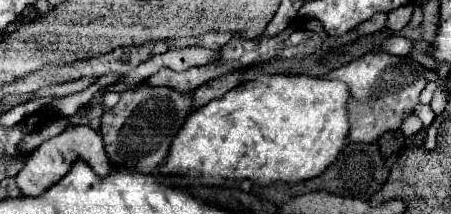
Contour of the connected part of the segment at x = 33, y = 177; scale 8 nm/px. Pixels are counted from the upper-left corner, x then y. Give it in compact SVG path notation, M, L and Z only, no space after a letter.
M69 127L63 133L59 133L57 137L53 137L51 141L41 143L25 161L25 167L17 173L17 187L21 189L23 195L41 195L49 185L53 185L55 181L59 181L71 167L73 159L85 159L95 171L97 175L107 175L109 173L109 159L105 155L103 149L103 139L97 131L93 131L91 127Z

